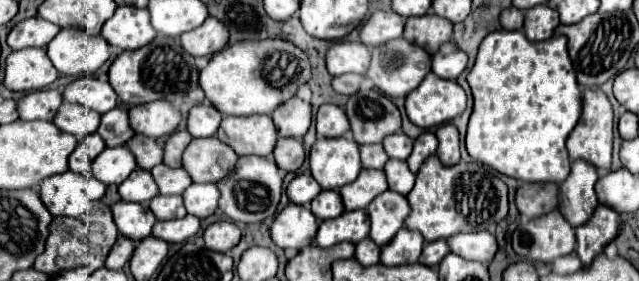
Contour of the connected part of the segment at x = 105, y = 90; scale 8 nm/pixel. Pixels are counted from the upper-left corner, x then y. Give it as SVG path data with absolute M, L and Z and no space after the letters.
M90 75L72 81L64 89L64 99L70 103L80 103L96 113L106 113L118 105L118 95L114 93L114 89Z

